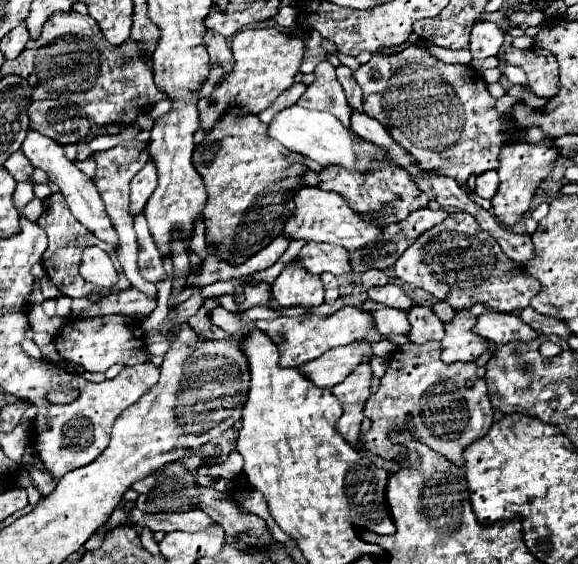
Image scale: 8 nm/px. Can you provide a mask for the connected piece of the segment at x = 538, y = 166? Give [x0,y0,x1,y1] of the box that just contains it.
[491,141,555,227]

